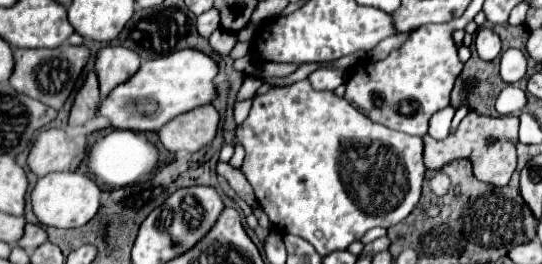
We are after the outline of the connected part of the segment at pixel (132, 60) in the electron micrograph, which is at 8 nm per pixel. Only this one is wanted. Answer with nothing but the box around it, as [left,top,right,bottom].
[95,46,141,98]

